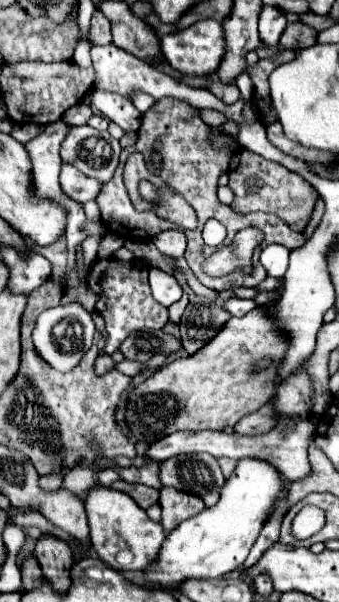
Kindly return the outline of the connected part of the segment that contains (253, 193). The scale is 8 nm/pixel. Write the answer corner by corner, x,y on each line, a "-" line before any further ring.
238,149
232,155
228,185
236,195
232,201
234,211
238,211
238,213
264,211
264,213
278,215
296,233
302,233
304,227
308,225
314,203
318,199
318,193
314,191
314,187
310,187
310,183
306,183
306,179
302,179
302,175
286,171
286,167
282,167
280,163
262,159
260,155
254,155
252,151
246,151
246,149

